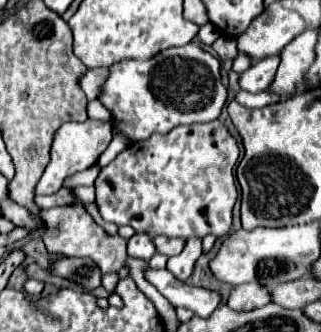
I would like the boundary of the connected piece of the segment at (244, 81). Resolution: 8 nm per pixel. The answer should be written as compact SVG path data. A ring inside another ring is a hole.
M267 56L259 62L255 62L249 70L239 74L239 86L245 92L263 92L275 76L275 70L279 66L279 56Z

